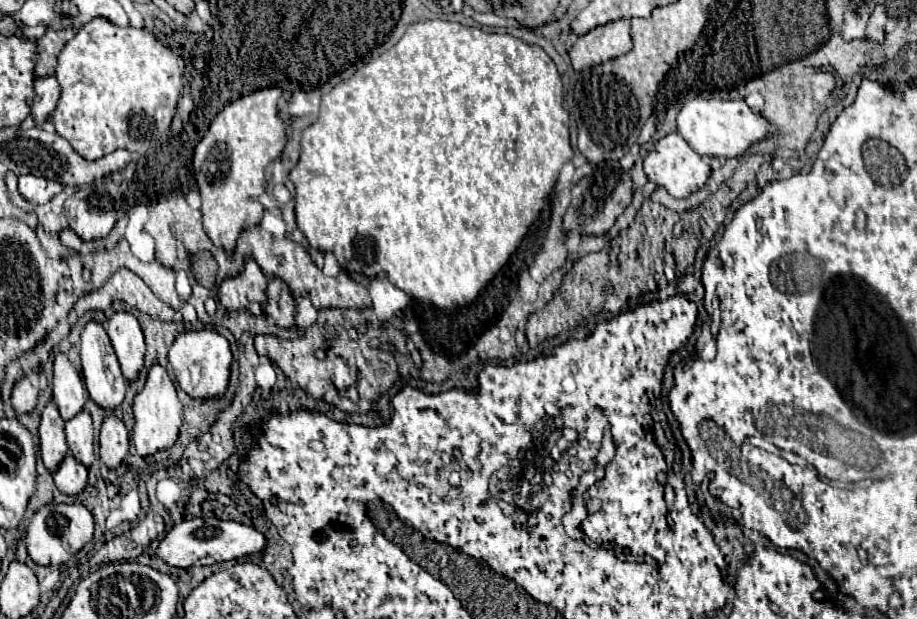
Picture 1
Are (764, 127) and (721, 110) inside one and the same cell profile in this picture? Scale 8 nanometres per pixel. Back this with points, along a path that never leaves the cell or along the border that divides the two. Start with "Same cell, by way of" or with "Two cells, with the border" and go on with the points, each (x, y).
Same cell, by way of (741, 120)

